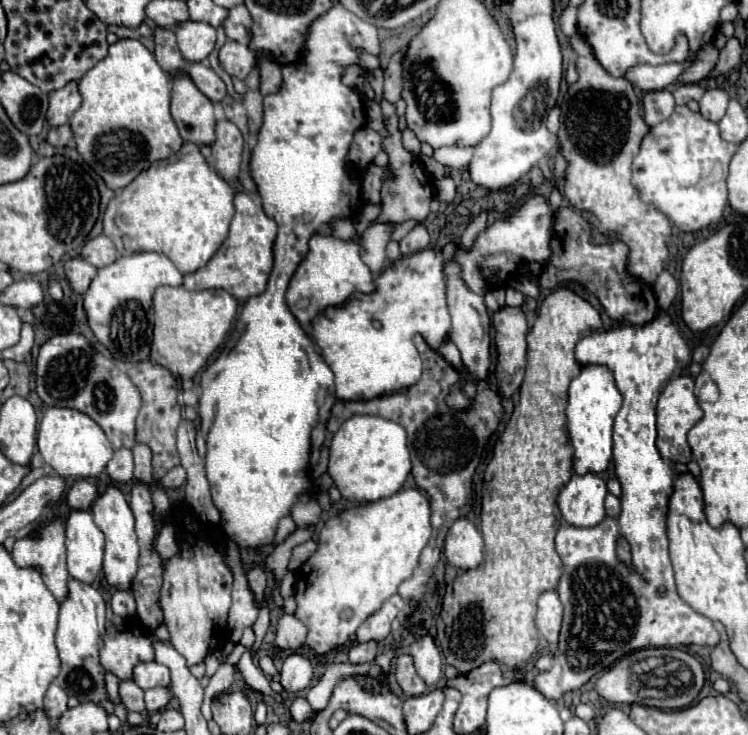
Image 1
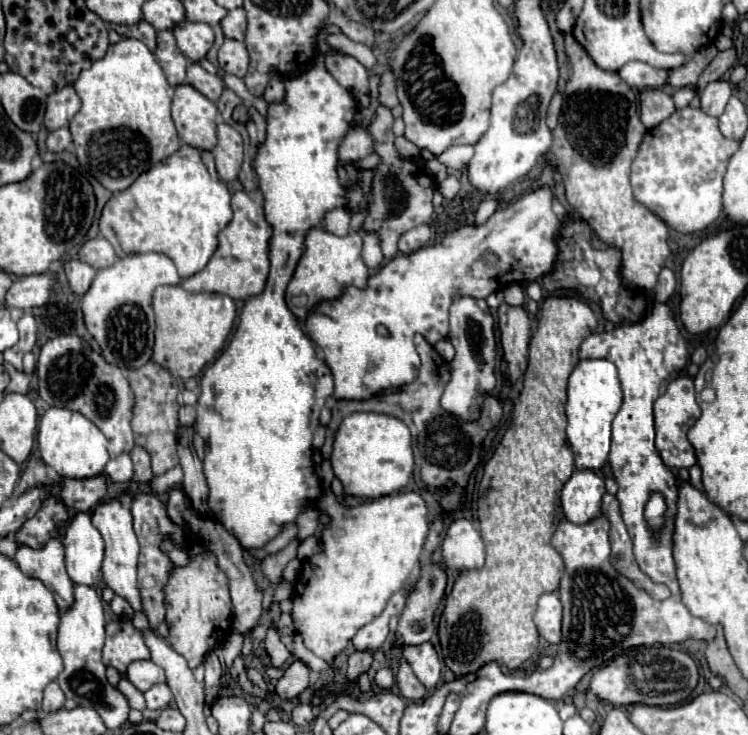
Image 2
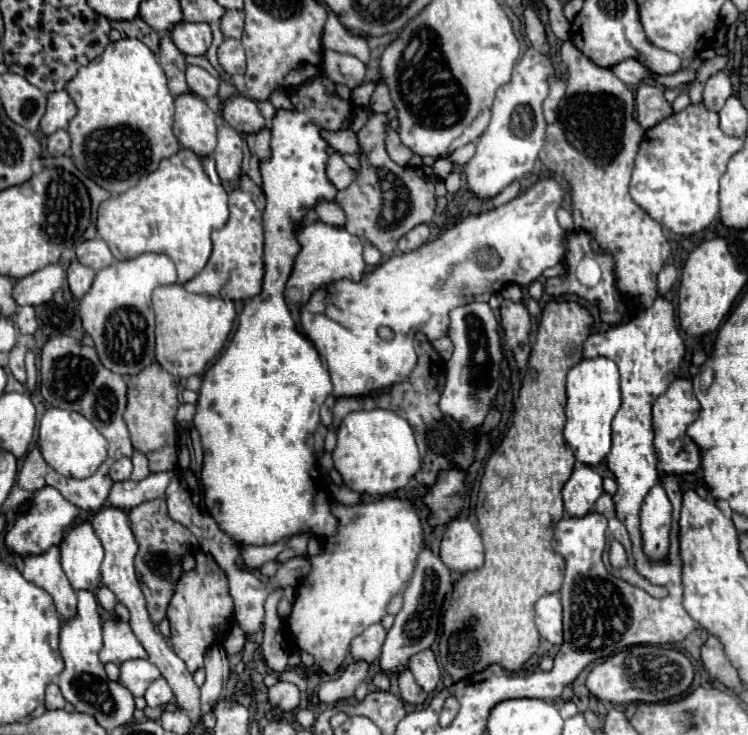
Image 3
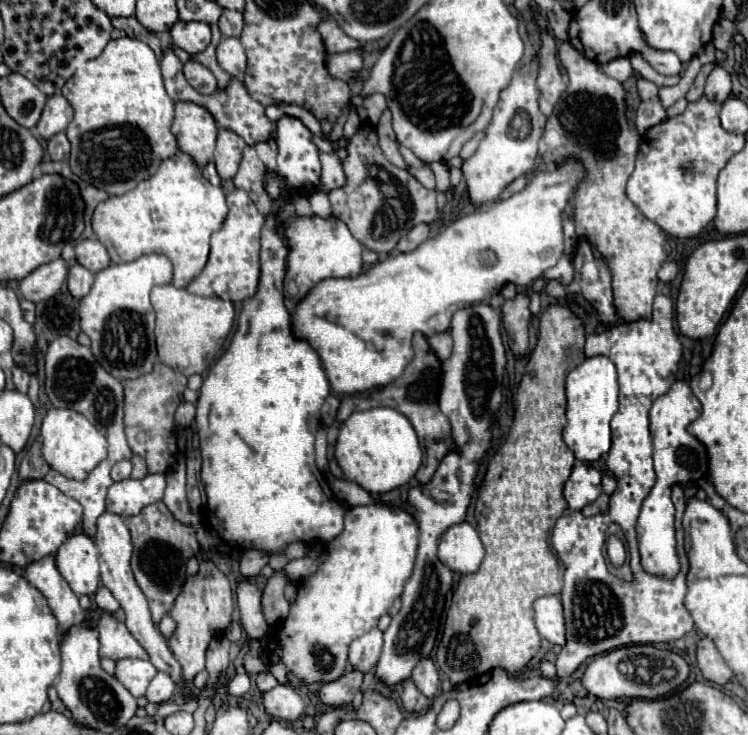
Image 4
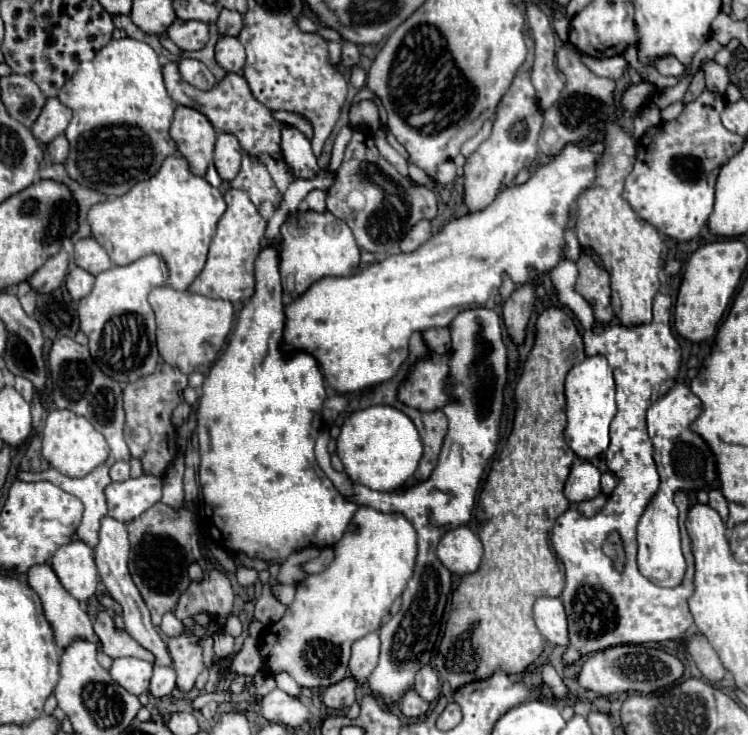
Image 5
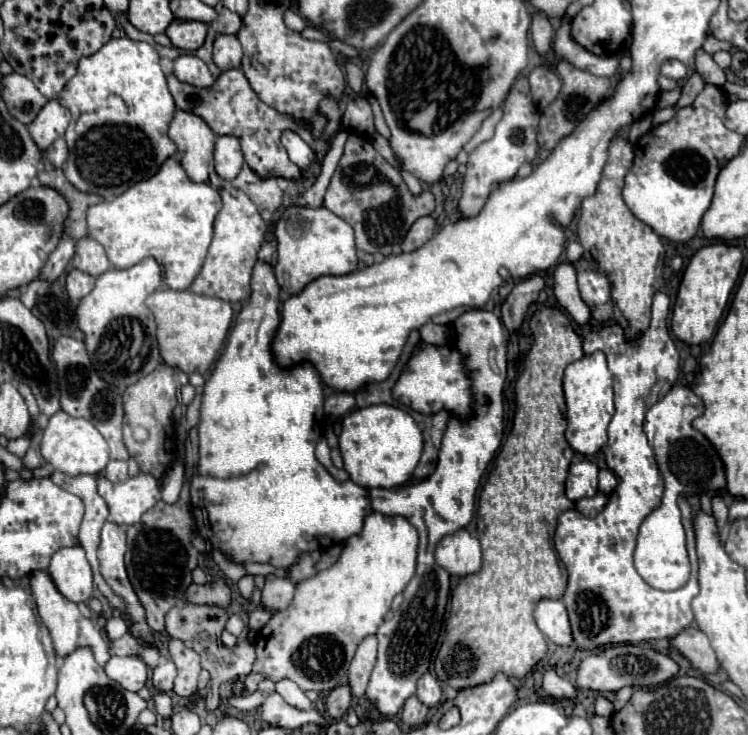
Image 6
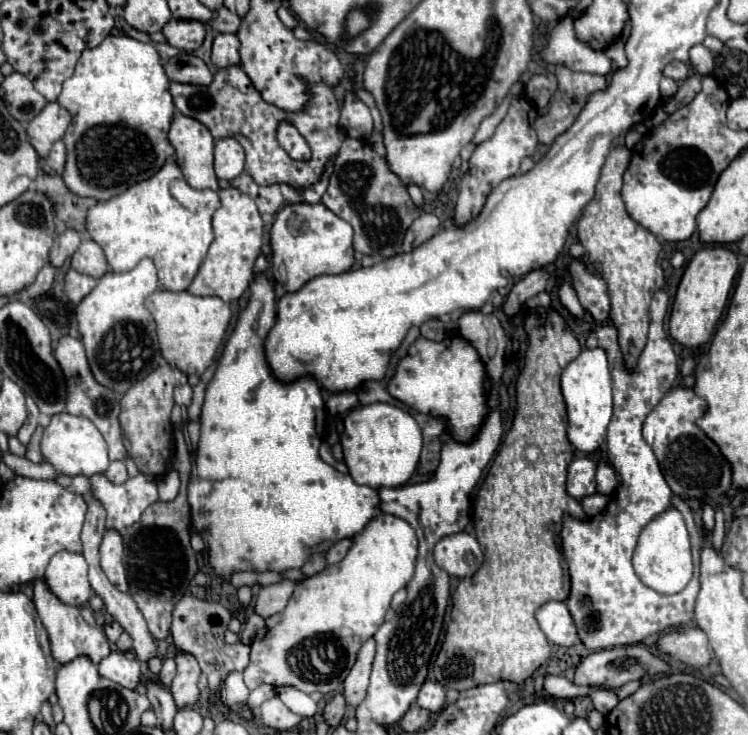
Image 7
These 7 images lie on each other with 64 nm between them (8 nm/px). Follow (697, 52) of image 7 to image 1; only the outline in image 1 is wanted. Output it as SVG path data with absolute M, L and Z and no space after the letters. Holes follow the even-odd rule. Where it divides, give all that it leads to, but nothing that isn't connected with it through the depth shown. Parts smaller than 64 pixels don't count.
M708 88L700 98L700 114L706 120L718 122L726 114L728 92L724 88Z

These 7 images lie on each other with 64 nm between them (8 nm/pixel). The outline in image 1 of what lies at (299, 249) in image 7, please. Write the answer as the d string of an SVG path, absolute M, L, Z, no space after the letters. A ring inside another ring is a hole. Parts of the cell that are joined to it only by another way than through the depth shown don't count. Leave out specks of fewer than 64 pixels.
M314 234L308 246L310 250L304 262L300 262L298 270L294 272L288 292L286 292L288 308L292 310L292 314L302 326L308 326L310 320L326 306L342 304L352 292L372 292L374 290L372 272L360 258L360 238L358 236L354 236L348 242L332 234Z

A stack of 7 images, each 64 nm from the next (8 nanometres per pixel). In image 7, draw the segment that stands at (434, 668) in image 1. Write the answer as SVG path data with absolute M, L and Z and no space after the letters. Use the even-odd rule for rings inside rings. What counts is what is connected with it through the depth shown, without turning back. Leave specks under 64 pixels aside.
M426 680L424 686L420 688L416 704L420 708L426 708L432 714L438 714L446 706L446 690L444 690L444 686L440 686L440 682Z

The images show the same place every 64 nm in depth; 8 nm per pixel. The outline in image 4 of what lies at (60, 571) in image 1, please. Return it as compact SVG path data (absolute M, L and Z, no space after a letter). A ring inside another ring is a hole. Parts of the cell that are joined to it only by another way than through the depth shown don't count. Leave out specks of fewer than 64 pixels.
M46 556L38 562L32 562L30 566L26 566L24 576L44 594L44 598L48 598L48 606L62 634L86 620L86 614L78 604L78 596L60 576L54 556Z

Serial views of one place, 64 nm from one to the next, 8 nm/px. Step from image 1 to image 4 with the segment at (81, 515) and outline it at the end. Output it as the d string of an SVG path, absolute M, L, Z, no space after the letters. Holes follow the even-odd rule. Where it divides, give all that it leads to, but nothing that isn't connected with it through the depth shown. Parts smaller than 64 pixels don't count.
M74 534L56 552L56 568L76 596L92 596L100 584L98 548L86 534Z

